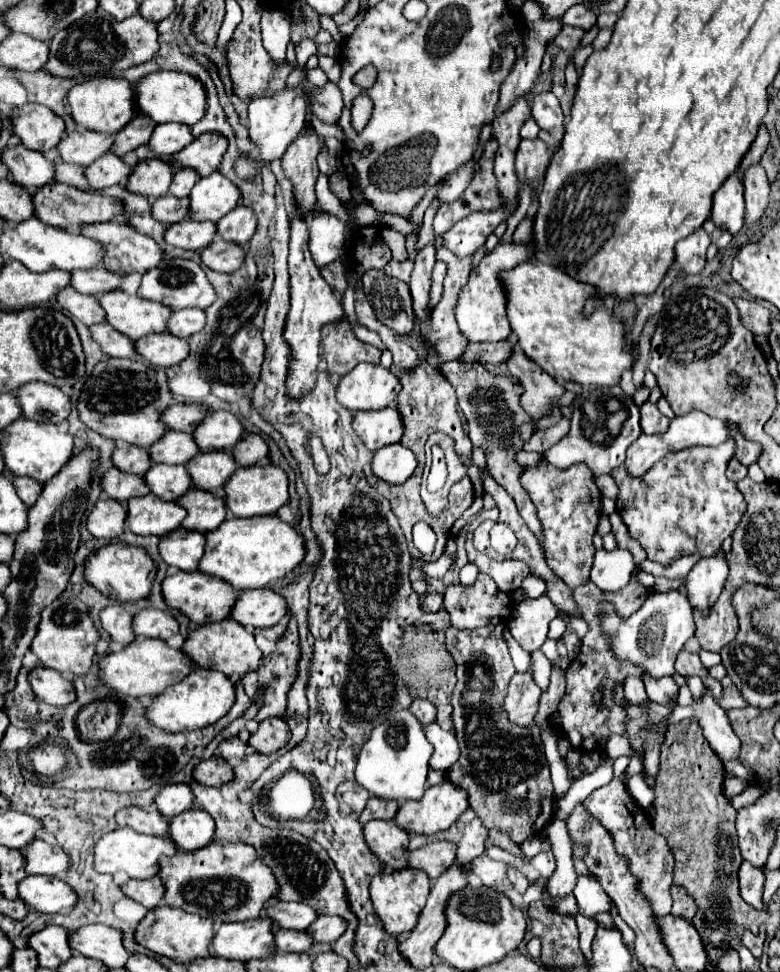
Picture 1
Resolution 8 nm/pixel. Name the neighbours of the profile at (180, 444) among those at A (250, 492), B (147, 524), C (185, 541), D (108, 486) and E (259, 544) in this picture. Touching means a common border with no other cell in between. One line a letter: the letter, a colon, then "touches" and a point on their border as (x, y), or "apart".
A: apart
B: apart
C: apart
D: apart
E: apart

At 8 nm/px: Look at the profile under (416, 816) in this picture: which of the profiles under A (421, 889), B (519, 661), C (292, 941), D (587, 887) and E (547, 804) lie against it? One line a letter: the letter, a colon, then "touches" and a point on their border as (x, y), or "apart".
A: apart
B: apart
C: apart
D: apart
E: touches (461, 789)

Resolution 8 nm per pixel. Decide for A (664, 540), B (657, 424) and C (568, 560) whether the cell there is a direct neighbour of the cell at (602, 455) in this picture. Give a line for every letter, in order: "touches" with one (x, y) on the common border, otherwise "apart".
A: touches (616, 467)
B: touches (640, 419)
C: touches (555, 466)

